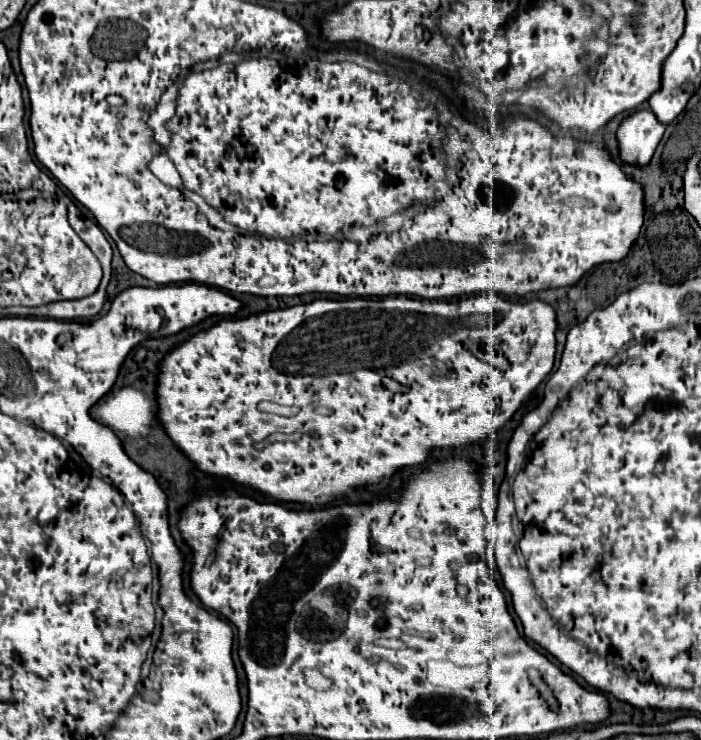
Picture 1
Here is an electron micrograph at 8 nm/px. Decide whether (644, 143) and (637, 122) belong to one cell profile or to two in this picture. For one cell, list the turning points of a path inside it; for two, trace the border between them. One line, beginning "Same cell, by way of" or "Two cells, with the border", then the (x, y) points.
Same cell, by way of (631, 133)

